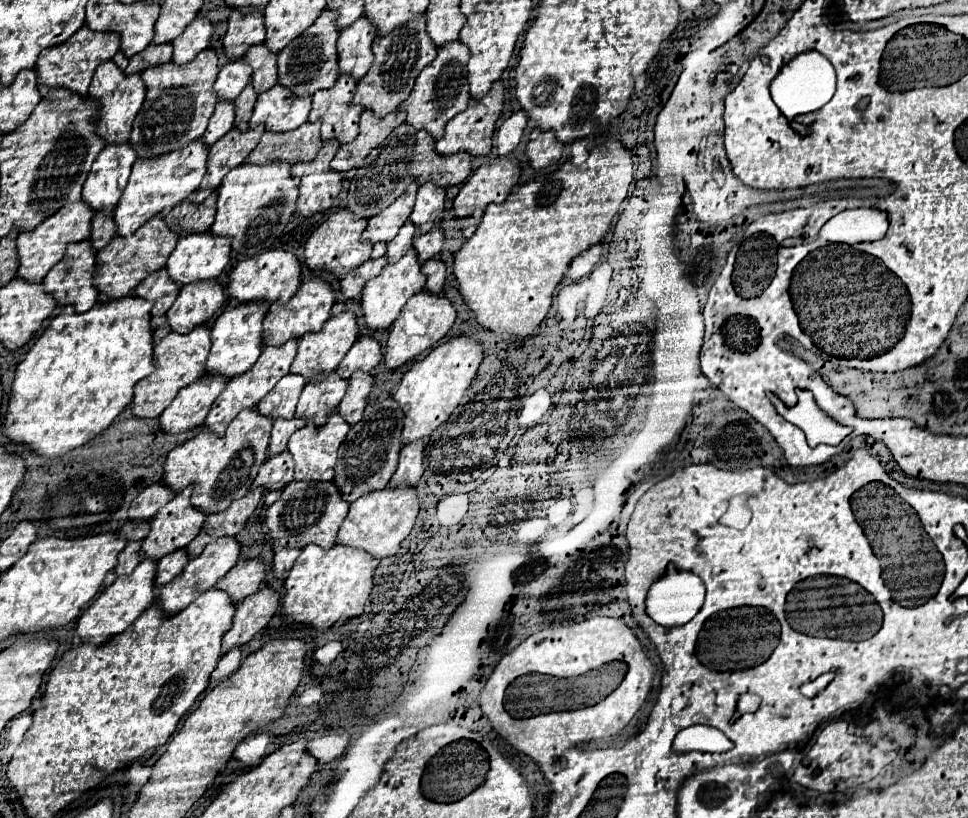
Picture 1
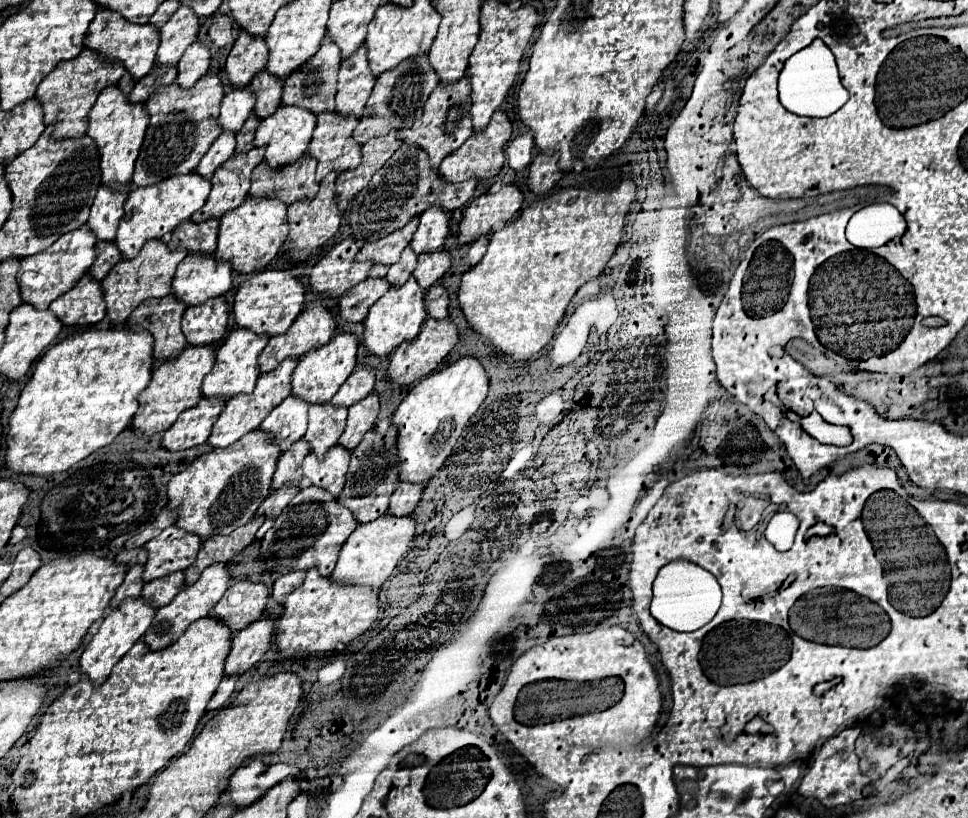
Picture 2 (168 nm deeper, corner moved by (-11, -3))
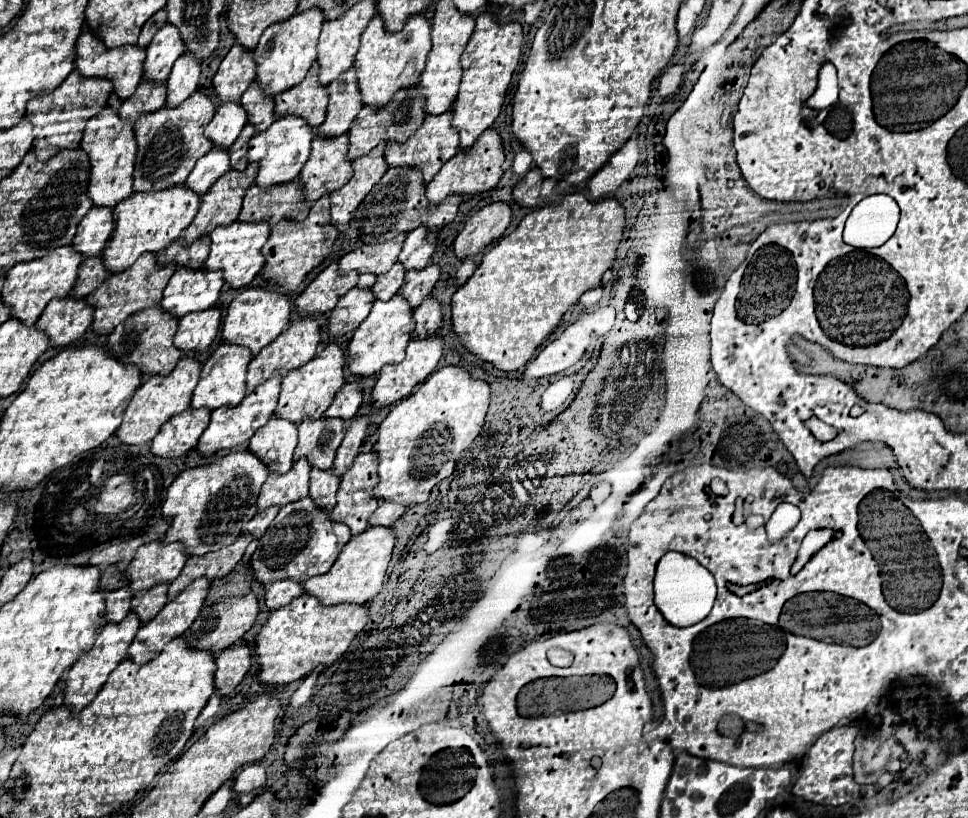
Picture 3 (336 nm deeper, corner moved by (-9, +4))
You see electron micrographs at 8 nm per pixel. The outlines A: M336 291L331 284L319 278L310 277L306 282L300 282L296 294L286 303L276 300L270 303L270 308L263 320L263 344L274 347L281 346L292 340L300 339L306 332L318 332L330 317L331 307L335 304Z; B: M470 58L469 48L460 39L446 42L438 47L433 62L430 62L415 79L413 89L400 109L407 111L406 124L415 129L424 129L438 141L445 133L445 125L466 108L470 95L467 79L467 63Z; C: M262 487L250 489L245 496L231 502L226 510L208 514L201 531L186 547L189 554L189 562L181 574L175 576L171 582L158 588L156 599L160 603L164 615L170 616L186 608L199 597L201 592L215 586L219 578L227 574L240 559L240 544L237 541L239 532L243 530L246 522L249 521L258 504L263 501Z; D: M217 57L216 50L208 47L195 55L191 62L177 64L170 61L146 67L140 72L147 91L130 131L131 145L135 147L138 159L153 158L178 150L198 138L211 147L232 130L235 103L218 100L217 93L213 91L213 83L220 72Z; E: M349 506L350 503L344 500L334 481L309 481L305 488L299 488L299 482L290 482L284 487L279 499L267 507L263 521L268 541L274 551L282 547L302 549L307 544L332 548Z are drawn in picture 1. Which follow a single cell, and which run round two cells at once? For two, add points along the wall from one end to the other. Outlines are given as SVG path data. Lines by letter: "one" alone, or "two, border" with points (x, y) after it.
A: one
B: one
C: two, border (236, 536), (226, 535), (217, 537), (195, 557), (189, 559)
D: two, border (218, 100), (214, 105), (202, 137)
E: one

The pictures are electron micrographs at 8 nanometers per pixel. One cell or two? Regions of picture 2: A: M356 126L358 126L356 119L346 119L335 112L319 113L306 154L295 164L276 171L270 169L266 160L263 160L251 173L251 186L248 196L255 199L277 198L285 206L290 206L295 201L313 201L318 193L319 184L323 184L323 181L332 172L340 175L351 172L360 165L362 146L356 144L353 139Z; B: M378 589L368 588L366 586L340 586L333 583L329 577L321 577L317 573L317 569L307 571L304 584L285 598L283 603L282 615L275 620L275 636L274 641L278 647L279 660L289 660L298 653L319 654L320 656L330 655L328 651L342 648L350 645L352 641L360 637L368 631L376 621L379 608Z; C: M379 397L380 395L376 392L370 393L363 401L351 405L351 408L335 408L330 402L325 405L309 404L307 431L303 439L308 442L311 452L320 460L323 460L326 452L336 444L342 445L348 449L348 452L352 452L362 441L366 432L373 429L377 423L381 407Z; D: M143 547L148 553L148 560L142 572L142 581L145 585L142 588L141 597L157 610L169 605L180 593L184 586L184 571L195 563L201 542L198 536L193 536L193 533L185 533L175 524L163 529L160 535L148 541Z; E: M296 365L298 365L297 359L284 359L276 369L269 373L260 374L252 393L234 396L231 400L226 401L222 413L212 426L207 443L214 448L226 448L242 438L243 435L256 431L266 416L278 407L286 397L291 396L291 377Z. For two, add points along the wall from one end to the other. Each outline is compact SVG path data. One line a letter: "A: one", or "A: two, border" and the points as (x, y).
A: two, border (304, 154), (316, 163), (314, 174), (318, 184)
B: one
C: two, border (347, 408), (345, 427), (337, 440), (338, 443)
D: two, border (183, 572), (176, 570), (165, 576), (153, 578), (145, 583)
E: one

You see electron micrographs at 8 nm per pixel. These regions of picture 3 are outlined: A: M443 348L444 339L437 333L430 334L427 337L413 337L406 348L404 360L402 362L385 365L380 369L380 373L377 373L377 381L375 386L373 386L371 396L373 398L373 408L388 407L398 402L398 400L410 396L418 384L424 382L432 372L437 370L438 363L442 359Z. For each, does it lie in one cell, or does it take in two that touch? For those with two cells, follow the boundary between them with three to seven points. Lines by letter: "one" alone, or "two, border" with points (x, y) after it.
A: one

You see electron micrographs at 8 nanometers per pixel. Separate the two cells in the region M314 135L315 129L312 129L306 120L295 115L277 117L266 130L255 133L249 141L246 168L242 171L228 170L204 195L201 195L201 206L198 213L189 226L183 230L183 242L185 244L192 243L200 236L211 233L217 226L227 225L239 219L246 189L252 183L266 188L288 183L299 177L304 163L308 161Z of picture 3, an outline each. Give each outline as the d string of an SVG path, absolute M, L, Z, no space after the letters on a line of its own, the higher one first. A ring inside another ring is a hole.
M295 115L277 117L275 122L262 132L255 133L250 138L248 147L248 162L257 162L259 165L255 184L262 188L288 183L299 177L304 163L308 161L311 149L311 141L315 135L315 129Z
M247 162L244 170L231 169L218 178L218 181L215 182L204 195L201 195L201 206L198 209L198 213L196 213L189 226L183 230L183 242L185 244L192 243L200 236L211 233L217 226L227 225L239 219L246 189L248 189L252 183L255 183L258 169L259 165L257 162Z

